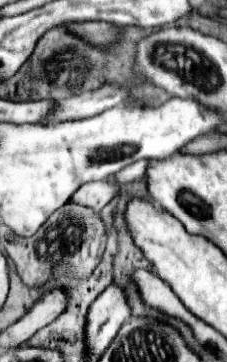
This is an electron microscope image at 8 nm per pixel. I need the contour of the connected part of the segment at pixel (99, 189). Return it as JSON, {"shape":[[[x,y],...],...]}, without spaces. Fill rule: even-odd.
{"shape":[[[98,180],[98,182],[88,182],[80,186],[74,196],[70,198],[72,204],[82,204],[94,212],[100,212],[116,194],[118,186],[110,180]]]}

